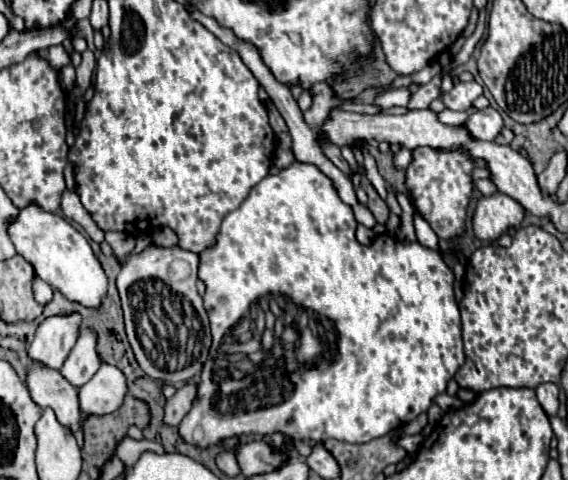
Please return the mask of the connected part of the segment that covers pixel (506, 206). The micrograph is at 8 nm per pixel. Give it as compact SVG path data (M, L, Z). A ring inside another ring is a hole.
M496 193L478 201L472 225L478 239L496 241L510 227L520 227L522 219L524 207L512 197Z

